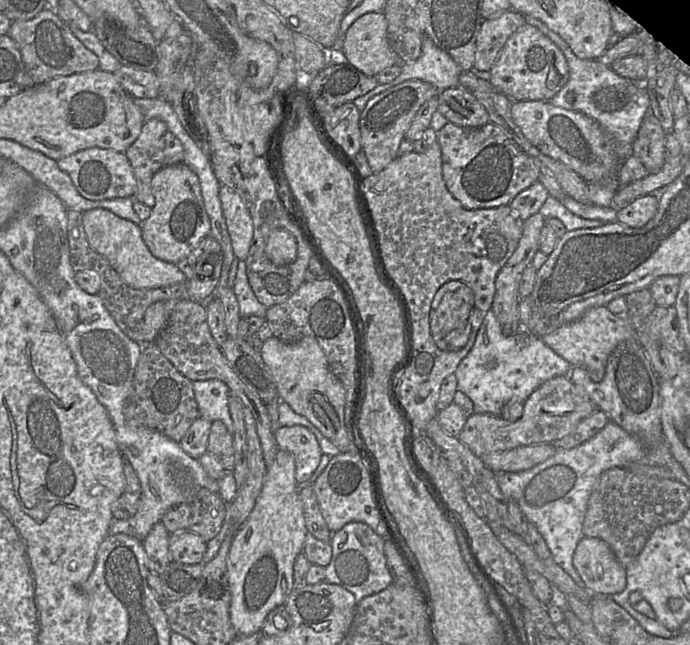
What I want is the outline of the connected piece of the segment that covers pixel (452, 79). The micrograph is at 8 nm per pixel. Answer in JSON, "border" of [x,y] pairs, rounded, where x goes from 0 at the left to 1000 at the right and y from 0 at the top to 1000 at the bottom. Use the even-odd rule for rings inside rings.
{"border":[[[616,59],[610,71],[610,84],[603,93],[578,95],[583,96],[580,115],[567,127],[574,133],[584,119],[593,116],[597,122],[622,127],[632,135],[635,141],[642,141],[649,136],[662,135],[665,130],[665,116],[670,109],[659,98],[657,90],[643,78],[638,76],[623,59]]]}

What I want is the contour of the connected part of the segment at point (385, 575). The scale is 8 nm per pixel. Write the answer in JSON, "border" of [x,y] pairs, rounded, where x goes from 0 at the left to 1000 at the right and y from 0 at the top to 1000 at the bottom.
{"border":[[[507,809],[484,825],[478,836],[481,864],[471,879],[471,901],[496,909],[509,918],[519,936],[532,924],[558,913],[570,896],[559,874],[557,857],[557,836],[532,812]]]}

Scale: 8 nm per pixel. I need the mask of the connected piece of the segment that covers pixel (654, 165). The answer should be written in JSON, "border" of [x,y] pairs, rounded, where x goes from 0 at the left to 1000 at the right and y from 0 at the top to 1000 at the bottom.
{"border":[[[939,175],[917,222],[917,242],[923,243],[941,270],[952,268],[961,254],[965,206],[952,183]]]}

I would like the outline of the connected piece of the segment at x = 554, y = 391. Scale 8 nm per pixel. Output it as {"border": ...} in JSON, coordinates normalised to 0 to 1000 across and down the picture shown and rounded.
{"border":[[[807,583],[788,592],[762,619],[758,625],[758,640],[749,653],[739,654],[725,643],[686,640],[675,650],[664,681],[694,710],[703,704],[729,701],[754,691],[801,687],[830,670],[845,650],[865,636],[868,636],[865,628],[852,611],[830,595],[825,583]]]}

